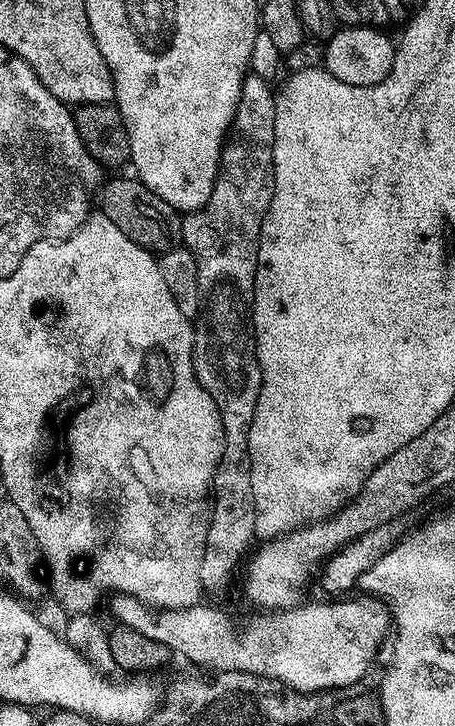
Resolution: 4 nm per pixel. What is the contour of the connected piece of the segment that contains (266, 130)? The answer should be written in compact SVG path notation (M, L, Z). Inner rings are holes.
M251 74L245 76L232 127L220 152L220 172L214 190L204 207L187 213L180 225L183 247L194 254L198 266L200 314L195 317L192 333L192 375L198 378L210 398L218 401L222 426L228 433L228 449L219 474L219 507L216 507L212 535L202 558L205 593L224 592L231 586L240 563L242 568L253 547L256 532L258 536L258 520L252 516L245 449L262 382L252 331L252 303L258 246L264 215L272 206L276 177L272 147L278 96L272 87L267 80Z

